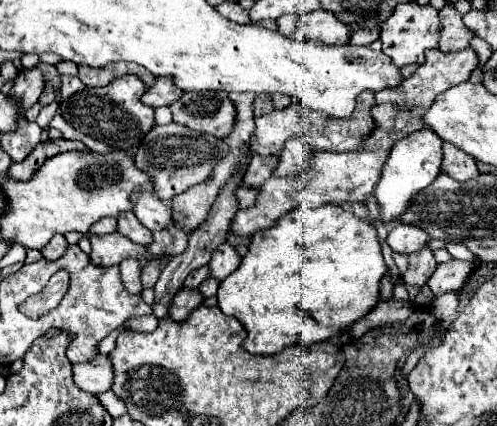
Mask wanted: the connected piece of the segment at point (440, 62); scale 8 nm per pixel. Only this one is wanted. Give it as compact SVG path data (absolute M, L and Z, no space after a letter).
M471 47L455 53L441 53L439 49L425 53L425 63L409 79L401 81L397 87L381 89L375 95L375 105L371 109L375 127L369 133L369 137L365 137L359 149L345 151L341 155L313 151L307 173L299 175L297 179L285 179L285 177L267 179L261 197L257 199L257 205L239 211L231 223L231 231L237 235L253 235L259 229L273 225L273 221L277 221L295 205L321 207L327 203L343 205L345 201L347 203L365 201L365 195L373 193L373 187L381 175L381 165L385 163L393 143L419 129L427 129L429 125L423 123L423 115L435 101L437 93L443 93L445 89L467 81L475 67L477 67L477 53Z

